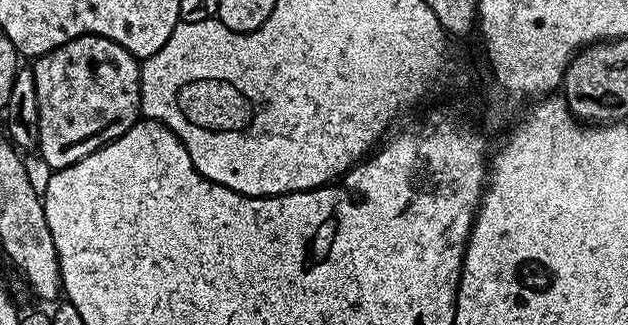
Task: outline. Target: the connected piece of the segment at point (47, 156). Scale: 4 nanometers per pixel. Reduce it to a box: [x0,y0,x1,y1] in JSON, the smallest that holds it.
[32,35,141,169]

